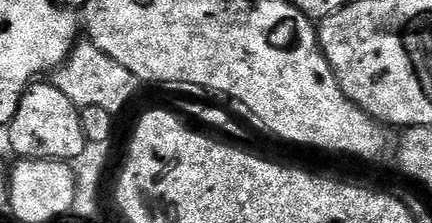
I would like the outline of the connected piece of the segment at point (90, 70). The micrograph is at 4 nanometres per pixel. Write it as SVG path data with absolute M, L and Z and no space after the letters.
M91 41L83 42L77 42L68 58L51 72L50 82L53 87L62 89L75 107L106 109L106 113L119 116L119 111L135 97L136 90L141 90L142 84L126 65L118 65L114 57L102 53Z

